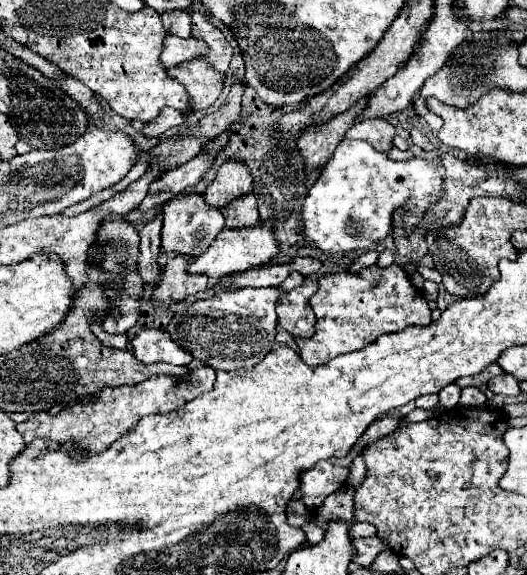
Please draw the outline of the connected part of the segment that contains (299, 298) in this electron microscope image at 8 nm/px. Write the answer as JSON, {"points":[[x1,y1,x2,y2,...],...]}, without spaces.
{"points":[[307,277,303,285,285,291,277,305,277,321,291,335,307,339,315,333,315,313,309,305,309,297,317,291,315,277]]}

